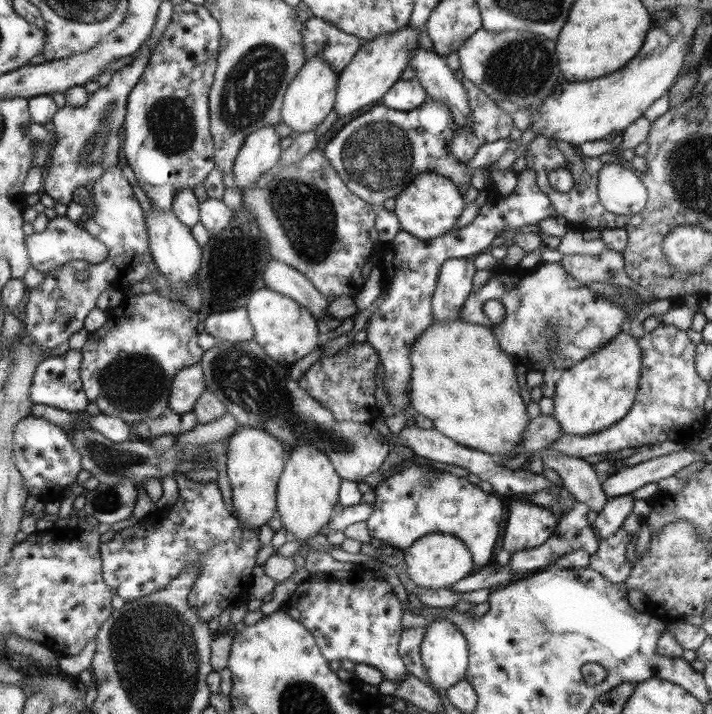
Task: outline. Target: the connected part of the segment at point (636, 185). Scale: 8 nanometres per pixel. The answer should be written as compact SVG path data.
M615 162L600 169L597 193L604 208L620 216L642 212L649 199L648 188L637 173Z

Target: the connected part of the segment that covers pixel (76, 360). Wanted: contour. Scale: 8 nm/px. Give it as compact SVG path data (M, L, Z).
M68 349L66 353L57 357L40 359L39 366L34 373L32 382L31 399L36 405L51 406L63 411L80 413L85 411L89 404L85 395L85 384L82 382L81 362L82 353L76 349Z

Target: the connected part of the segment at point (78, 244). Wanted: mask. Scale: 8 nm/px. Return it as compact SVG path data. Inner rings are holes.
M56 216L50 219L46 231L32 233L26 236L26 250L30 256L30 264L40 273L50 273L70 261L86 261L90 264L100 264L108 258L108 248L98 239L86 232L82 223L72 222L65 216Z

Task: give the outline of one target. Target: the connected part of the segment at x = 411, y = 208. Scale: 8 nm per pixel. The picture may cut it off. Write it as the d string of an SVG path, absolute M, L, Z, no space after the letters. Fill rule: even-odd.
M432 172L418 175L395 201L394 214L399 218L401 231L408 232L420 240L438 239L450 233L460 218L460 212L464 210L464 198L458 186L449 177Z

